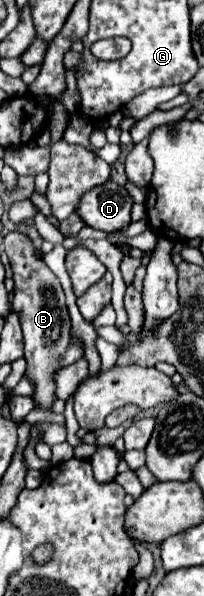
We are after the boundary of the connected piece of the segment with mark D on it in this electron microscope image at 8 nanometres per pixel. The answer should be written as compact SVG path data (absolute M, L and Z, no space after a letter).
M110 180L108 184L86 192L76 214L80 214L80 218L96 230L120 232L130 226L132 204L134 200L128 190Z

